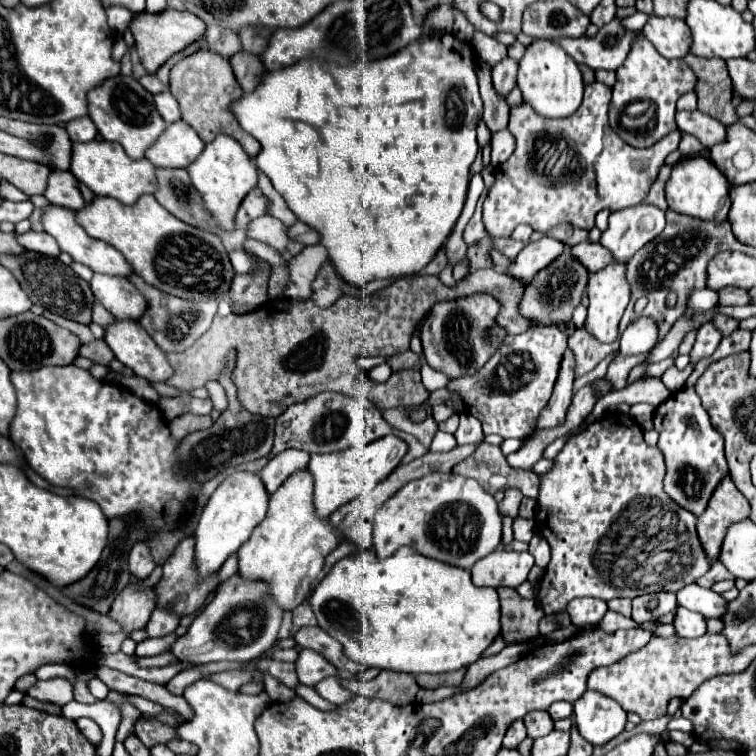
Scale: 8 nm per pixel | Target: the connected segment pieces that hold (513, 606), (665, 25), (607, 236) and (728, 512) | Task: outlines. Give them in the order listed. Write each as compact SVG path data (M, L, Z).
M497 589L501 599L501 633L509 643L537 635L537 623L545 615L539 601L523 599L515 589Z
M651 15L643 27L643 35L667 59L681 59L689 53L691 33L683 19Z
M639 203L609 215L609 225L601 233L601 245L611 251L613 261L627 263L639 247L655 239L665 227L665 211L655 205Z
M725 477L715 489L705 513L697 519L697 533L701 547L709 561L717 561L727 529L749 517L749 503L737 491L729 477Z

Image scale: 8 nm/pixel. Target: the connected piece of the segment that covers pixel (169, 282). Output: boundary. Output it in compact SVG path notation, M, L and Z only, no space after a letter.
M143 195L135 205L123 205L109 197L95 197L93 203L77 211L77 221L83 229L123 253L131 269L155 289L189 299L189 301L219 301L229 293L235 271L221 239L197 227L191 227L159 205L153 195Z

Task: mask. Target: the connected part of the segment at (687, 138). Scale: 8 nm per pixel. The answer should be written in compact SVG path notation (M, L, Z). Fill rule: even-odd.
M681 133L679 151L681 151L683 155L689 155L689 153L695 153L695 151L701 151L701 149L703 149L703 145L701 145L695 137L691 137L691 135L687 135L687 133Z

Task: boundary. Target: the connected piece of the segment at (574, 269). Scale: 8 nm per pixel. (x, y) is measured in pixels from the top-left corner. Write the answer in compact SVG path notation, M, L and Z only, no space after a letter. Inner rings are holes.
M565 251L559 259L551 263L551 267L543 269L533 277L533 281L525 289L525 295L521 301L521 313L529 319L537 319L539 325L549 325L549 321L571 321L571 313L575 309L575 297L579 303L585 285L587 285L587 271L583 269L583 265L575 263L569 251Z

